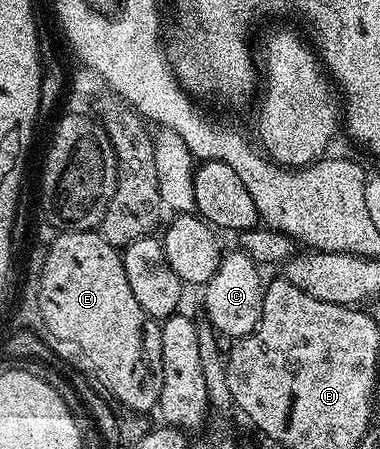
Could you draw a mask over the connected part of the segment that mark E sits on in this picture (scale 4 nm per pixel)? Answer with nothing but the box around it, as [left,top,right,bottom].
[38,230,158,412]

